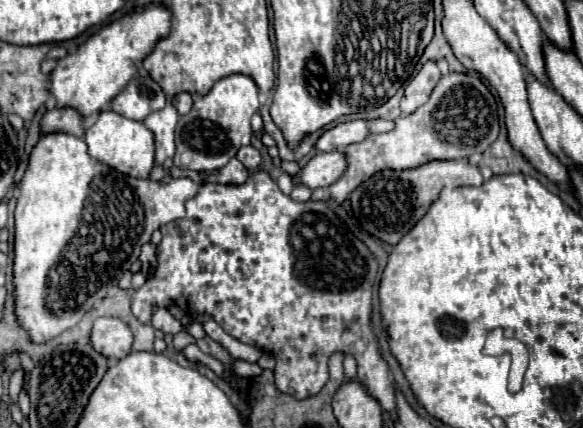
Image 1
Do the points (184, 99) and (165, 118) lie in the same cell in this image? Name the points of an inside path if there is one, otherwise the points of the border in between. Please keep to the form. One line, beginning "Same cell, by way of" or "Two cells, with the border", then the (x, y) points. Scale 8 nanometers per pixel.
Two cells, with the border (170, 99), (172, 105), (176, 108), (176, 111), (178, 111), (179, 116)

